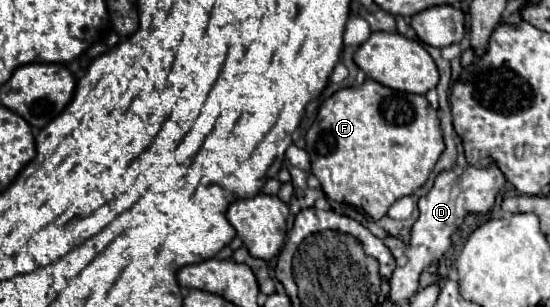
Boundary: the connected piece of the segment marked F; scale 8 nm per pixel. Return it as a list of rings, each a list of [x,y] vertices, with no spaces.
[[[368,78],[362,86],[342,88],[324,100],[314,124],[306,132],[306,152],[312,160],[310,172],[320,180],[326,198],[362,208],[374,220],[380,220],[398,198],[410,196],[428,180],[444,152],[444,140],[436,110],[424,96],[398,92]]]

